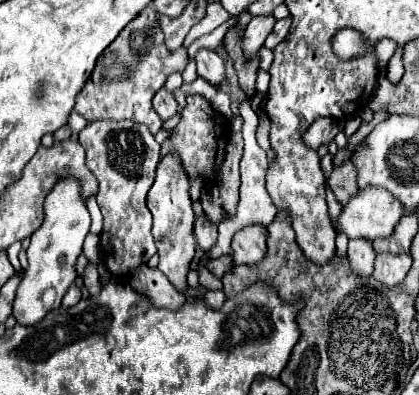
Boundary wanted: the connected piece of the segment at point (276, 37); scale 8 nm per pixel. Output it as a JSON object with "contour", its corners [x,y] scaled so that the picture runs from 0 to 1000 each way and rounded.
{"contour":[[[692,41],[678,46],[678,51],[663,51],[663,56],[659,56],[659,66],[654,66],[649,86],[635,96],[630,116],[635,116],[640,127],[654,127],[659,111],[668,111],[668,106],[687,91],[687,81],[692,81]]]}

